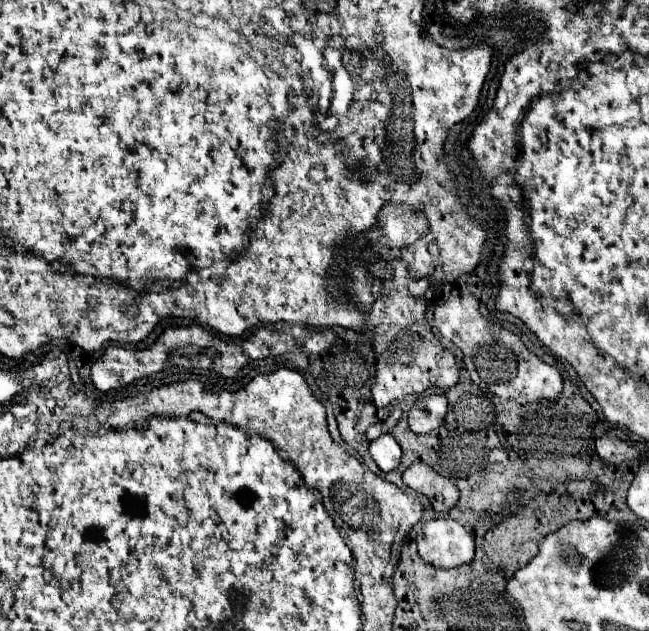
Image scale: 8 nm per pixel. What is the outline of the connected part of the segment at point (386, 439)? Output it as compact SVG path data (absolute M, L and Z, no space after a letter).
M384 434L378 440L370 442L370 456L382 472L392 472L400 464L400 446L390 434Z

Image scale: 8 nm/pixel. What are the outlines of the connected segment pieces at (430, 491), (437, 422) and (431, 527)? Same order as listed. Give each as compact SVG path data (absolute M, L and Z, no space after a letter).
M414 462L404 474L402 474L404 482L430 498L432 502L432 508L440 514L446 514L450 512L456 502L458 502L458 488L456 484L450 480L450 478L444 478L440 476L438 472L434 472L428 464L424 462Z
M430 394L416 400L408 414L408 424L414 434L426 434L442 426L446 416L446 396L444 394Z
M450 518L426 522L416 544L420 558L442 570L470 564L474 560L474 538L462 524Z

